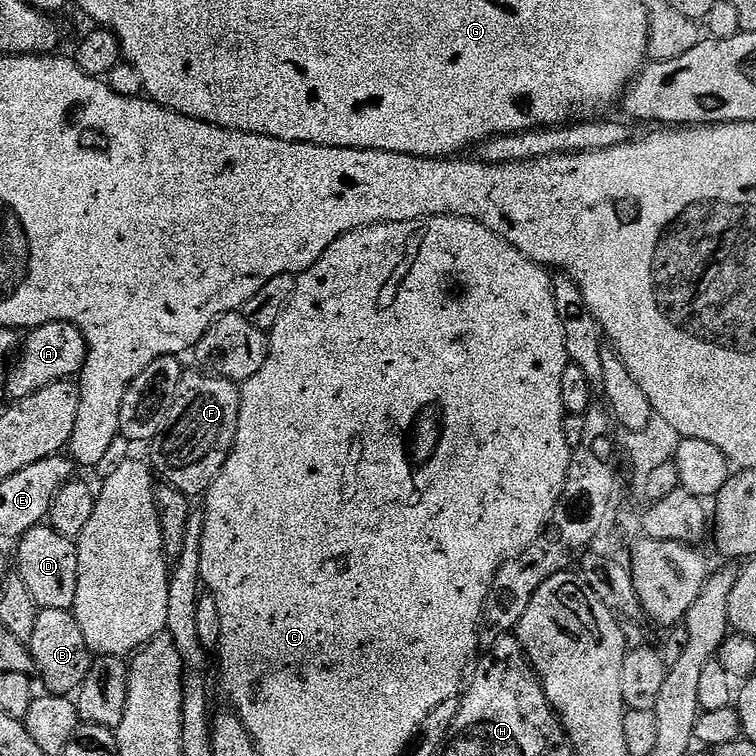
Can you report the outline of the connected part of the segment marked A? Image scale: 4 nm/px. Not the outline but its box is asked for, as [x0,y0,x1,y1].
[4,320,88,402]

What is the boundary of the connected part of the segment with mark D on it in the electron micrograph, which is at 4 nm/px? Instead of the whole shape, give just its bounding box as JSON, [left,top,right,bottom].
[18,526,78,610]

